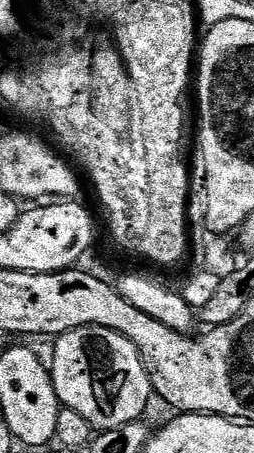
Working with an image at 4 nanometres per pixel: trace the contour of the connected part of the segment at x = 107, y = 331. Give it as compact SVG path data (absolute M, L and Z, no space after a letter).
M72 328L56 337L51 375L58 405L72 415L104 430L140 420L154 395L149 372L135 345L110 328Z

